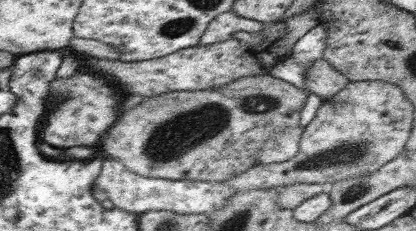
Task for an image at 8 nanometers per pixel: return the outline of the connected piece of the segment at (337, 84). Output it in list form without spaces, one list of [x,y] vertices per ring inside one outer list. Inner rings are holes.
[[[313,61],[306,69],[304,85],[309,91],[326,100],[339,94],[347,86],[347,79],[343,73],[333,69],[328,61]]]

